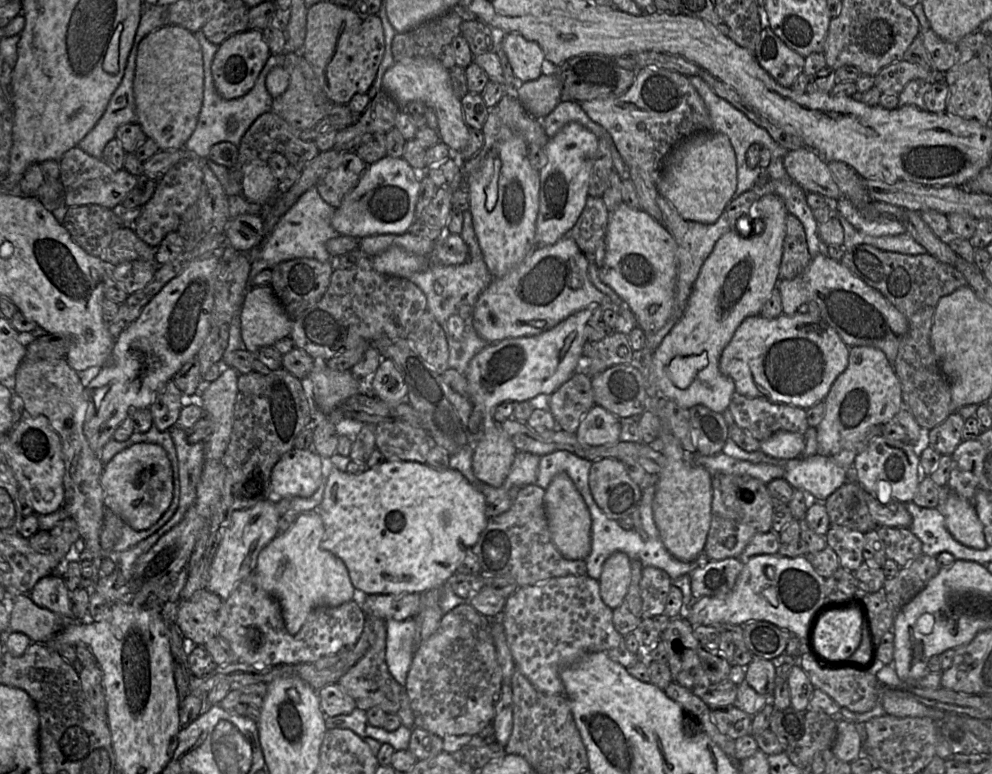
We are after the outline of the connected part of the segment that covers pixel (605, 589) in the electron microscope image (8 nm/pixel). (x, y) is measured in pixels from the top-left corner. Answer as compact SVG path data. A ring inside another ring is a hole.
M614 552L604 562L600 584L600 596L612 610L620 606L631 582L631 559L624 552Z

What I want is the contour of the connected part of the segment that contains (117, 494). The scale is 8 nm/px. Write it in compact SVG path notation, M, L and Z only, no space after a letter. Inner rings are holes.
M137 443L117 453L101 475L103 504L135 531L152 527L173 498L172 469L165 450L153 443Z

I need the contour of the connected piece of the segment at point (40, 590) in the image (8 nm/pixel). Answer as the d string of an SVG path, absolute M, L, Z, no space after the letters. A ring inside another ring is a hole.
M46 576L38 580L31 590L22 594L26 594L40 608L52 611L64 619L74 619L68 593L60 576Z

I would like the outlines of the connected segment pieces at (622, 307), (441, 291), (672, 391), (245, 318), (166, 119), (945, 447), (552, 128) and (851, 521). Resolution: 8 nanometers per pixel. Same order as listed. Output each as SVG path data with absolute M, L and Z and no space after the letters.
M588 196L584 209L575 225L563 237L571 237L588 261L588 276L592 284L618 306L622 316L622 330L636 326L634 314L624 301L605 287L599 278L605 251L609 212L602 197Z
M469 210L463 212L460 236L469 248L469 259L465 263L446 266L429 262L424 270L412 274L408 280L424 292L427 298L427 311L444 331L449 350L448 367L464 375L470 360L489 345L473 327L473 311L479 295L492 282L493 276L483 259Z
M762 195L750 206L747 215L753 221L754 234L742 236L738 230L730 230L716 242L700 269L682 318L652 354L653 384L659 395L673 399L687 409L702 404L712 411L723 413L728 408L731 396L735 392L735 384L730 377L719 370L719 359L739 325L745 318L760 314L772 290L778 285L788 214L780 196Z
M255 286L247 291L240 322L244 348L251 353L290 337L294 323L270 286Z
M168 25L142 39L138 46L133 82L137 123L160 150L184 149L197 125L203 87L202 52L193 33L180 26Z
M952 412L944 422L929 431L929 446L940 455L952 455L963 441L964 424L965 419L958 412Z
M560 101L556 107L540 120L545 134L551 138L569 122L578 122L590 130L597 138L608 138L608 133L592 121L576 101Z
M846 481L824 501L831 525L857 530L863 534L875 530L865 491L856 481Z

